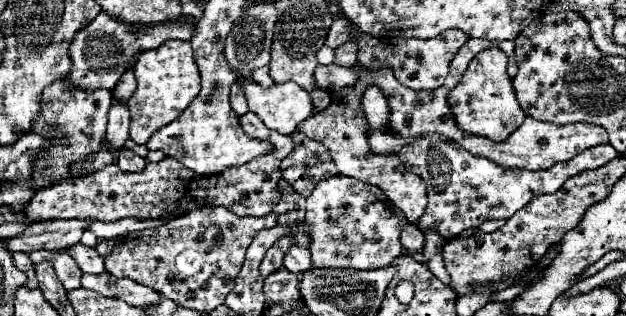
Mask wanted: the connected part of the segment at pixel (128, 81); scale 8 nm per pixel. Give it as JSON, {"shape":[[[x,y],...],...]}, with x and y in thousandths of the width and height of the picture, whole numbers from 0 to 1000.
{"shape":[[[201,225],[201,231],[198,231],[198,244],[192,250],[192,263],[185,269],[185,282],[179,288],[179,301],[182,301],[182,313],[185,313],[185,320],[204,320],[204,313],[208,313],[208,301],[214,294],[214,282],[217,282],[214,231],[211,231],[211,225]]]}

